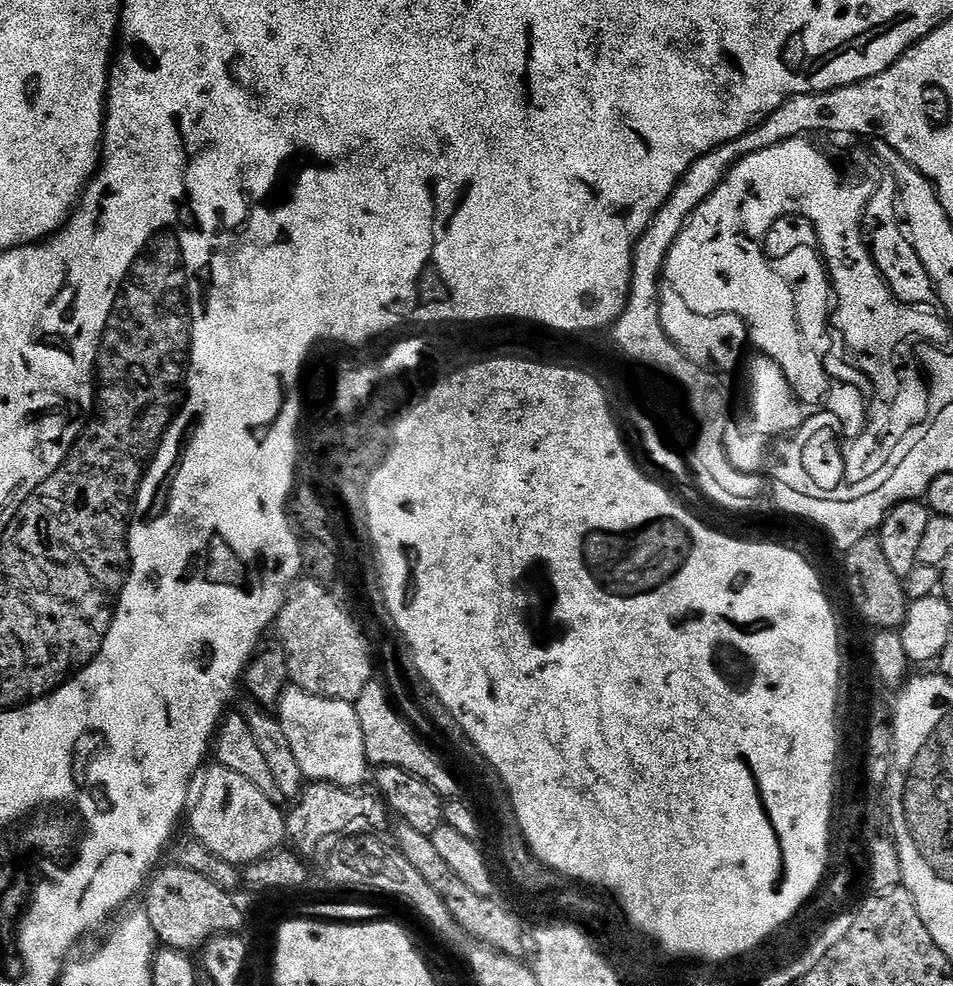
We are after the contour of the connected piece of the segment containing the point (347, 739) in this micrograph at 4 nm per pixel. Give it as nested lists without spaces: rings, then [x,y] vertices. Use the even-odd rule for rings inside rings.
[[[292,686],[279,702],[278,719],[305,781],[337,784],[340,788],[356,790],[367,776],[369,779],[366,742],[362,742],[362,726],[358,726],[355,703],[322,698]]]

